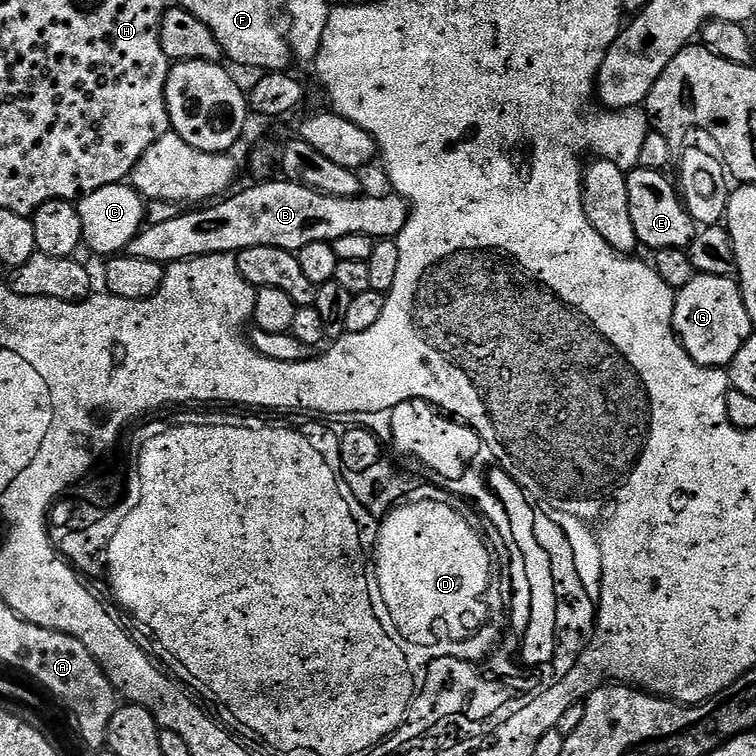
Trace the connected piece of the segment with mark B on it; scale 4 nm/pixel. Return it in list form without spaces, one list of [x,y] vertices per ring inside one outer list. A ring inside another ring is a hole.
[[[283,178],[268,180],[265,184],[256,184],[253,188],[235,192],[225,195],[219,202],[212,202],[195,210],[184,210],[170,222],[148,224],[134,238],[127,255],[167,266],[176,264],[179,260],[197,260],[200,256],[227,256],[242,250],[250,250],[250,246],[278,246],[278,250],[297,253],[302,250],[302,246],[310,246],[310,242],[331,242],[338,238],[346,238],[346,234],[395,238],[406,226],[410,213],[408,201],[395,194],[387,194],[388,196],[361,194],[350,198],[338,198],[307,188],[305,184],[291,184]]]

